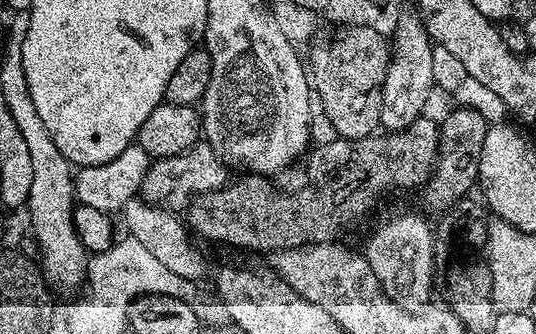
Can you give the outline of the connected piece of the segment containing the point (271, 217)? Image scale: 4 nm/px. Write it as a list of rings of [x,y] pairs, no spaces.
[[[429,115],[418,117],[415,123],[400,131],[391,131],[385,137],[372,135],[357,140],[333,139],[325,149],[325,161],[333,165],[333,173],[317,169],[313,182],[302,187],[298,193],[280,193],[272,189],[265,179],[245,179],[238,185],[226,184],[225,188],[212,193],[204,193],[188,202],[189,221],[187,225],[194,234],[218,241],[221,245],[235,245],[241,249],[251,249],[255,253],[272,255],[285,249],[301,249],[305,245],[328,245],[336,242],[337,237],[348,225],[353,225],[388,189],[413,189],[423,187],[437,168],[437,152],[441,131],[438,122]]]

